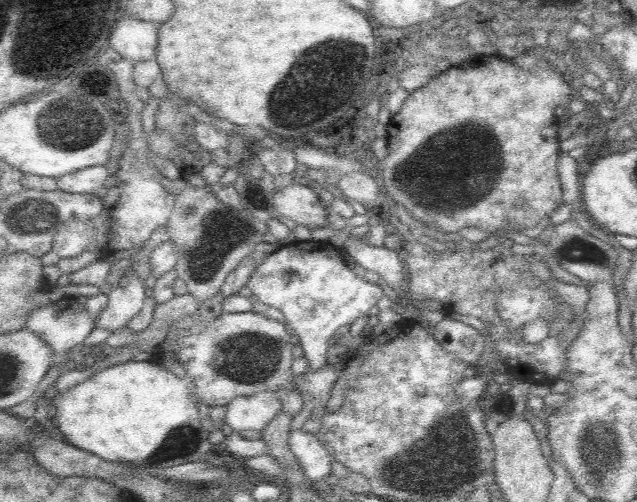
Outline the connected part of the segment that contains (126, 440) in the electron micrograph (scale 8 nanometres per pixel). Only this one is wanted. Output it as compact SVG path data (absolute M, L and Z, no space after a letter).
M158 360L117 363L99 368L90 377L52 398L54 412L51 418L69 444L97 454L106 461L133 464L138 469L147 470L205 461L213 453L208 438L209 431L201 425L198 403L193 402L185 392L185 380L177 378L175 372L165 372L165 366L163 368Z

